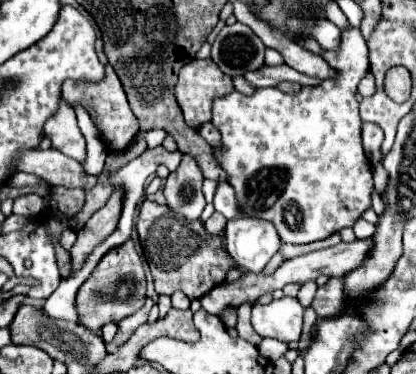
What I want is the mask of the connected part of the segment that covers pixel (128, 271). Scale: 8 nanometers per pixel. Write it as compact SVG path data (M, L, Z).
M129 238L125 244L111 248L91 272L91 276L83 282L75 296L75 308L79 314L79 324L97 332L107 322L119 322L125 316L137 312L145 302L145 272L143 262L133 248L133 240Z

